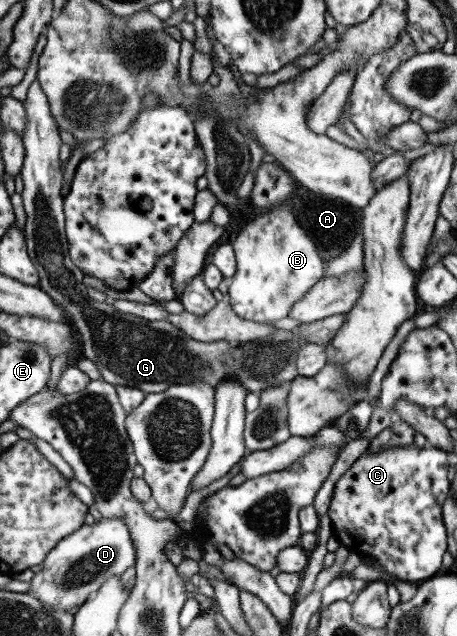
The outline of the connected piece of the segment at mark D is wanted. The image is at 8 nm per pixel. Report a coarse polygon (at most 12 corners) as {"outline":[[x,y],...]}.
{"outline":[[120,517],[56,543],[28,582],[43,607],[68,611],[134,567]]}

